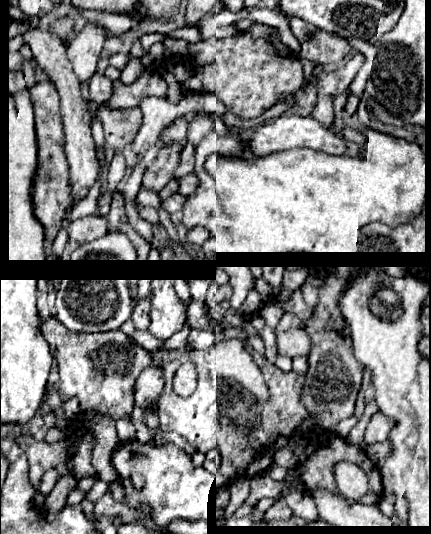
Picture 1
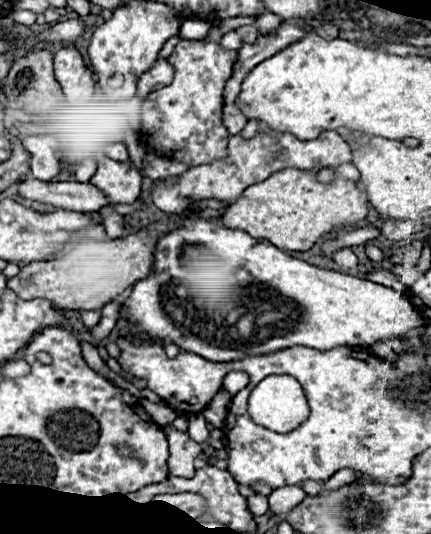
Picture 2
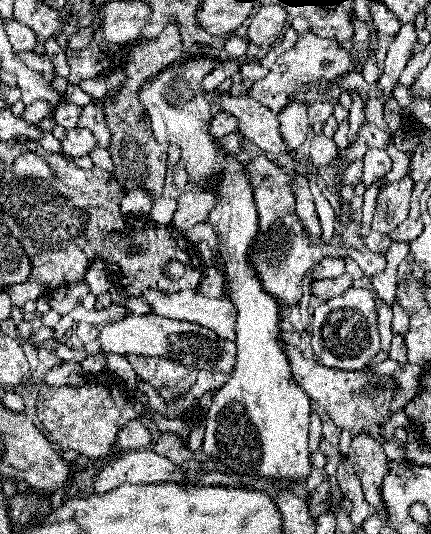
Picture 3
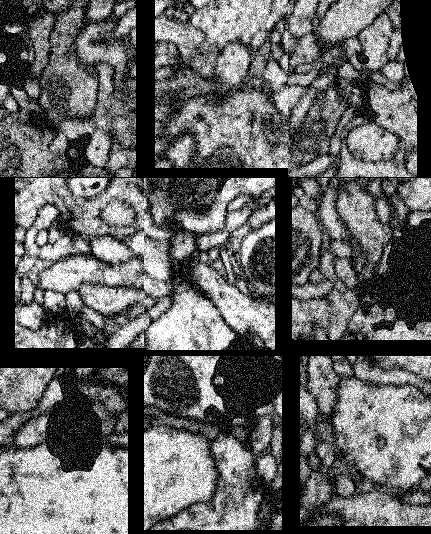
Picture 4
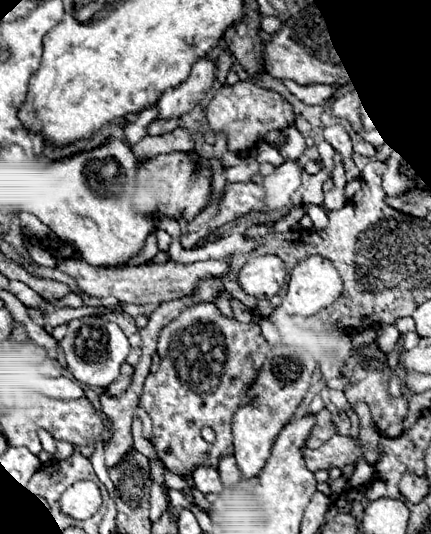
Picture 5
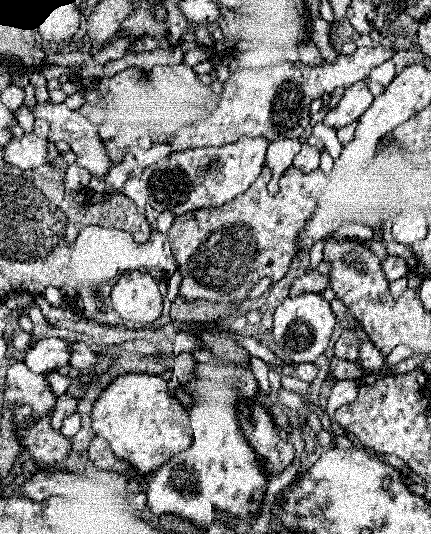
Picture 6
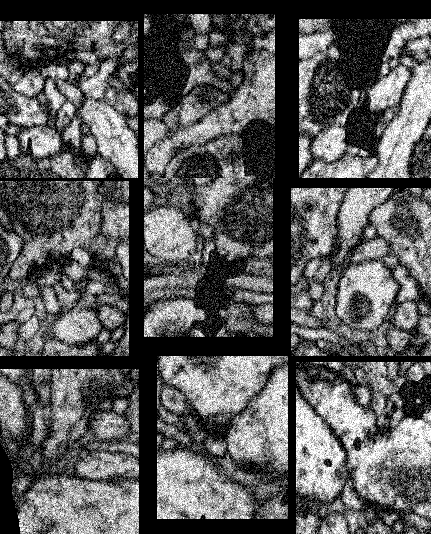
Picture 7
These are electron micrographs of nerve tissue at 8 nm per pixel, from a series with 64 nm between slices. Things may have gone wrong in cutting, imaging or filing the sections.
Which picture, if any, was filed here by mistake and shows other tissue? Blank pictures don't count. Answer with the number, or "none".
2

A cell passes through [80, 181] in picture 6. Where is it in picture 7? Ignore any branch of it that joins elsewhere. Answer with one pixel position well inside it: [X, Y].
[101, 170]

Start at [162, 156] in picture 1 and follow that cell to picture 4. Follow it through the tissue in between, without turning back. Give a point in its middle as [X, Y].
[312, 138]

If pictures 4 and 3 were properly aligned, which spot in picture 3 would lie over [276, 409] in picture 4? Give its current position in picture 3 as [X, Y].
[338, 477]

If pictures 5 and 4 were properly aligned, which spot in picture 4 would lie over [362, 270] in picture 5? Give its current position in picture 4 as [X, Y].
[13, 171]

